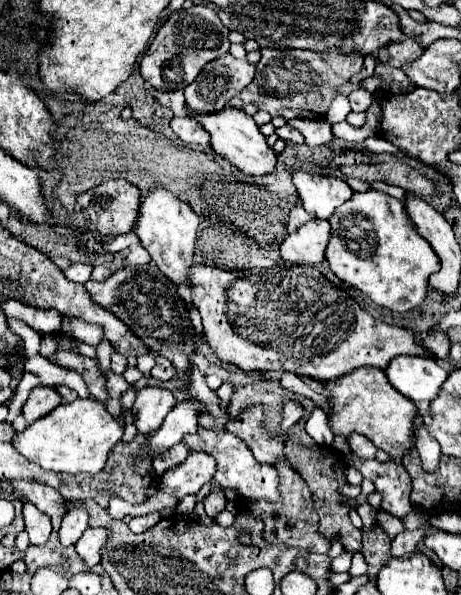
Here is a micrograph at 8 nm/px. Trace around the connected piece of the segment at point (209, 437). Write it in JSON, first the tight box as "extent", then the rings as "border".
{"extent":[184,428,282,502],"border":[[[200,428],[200,432],[186,436],[184,444],[192,452],[208,452],[216,458],[218,468],[216,468],[214,480],[218,484],[222,484],[224,488],[238,488],[240,494],[246,500],[258,500],[258,498],[264,498],[268,502],[280,502],[282,500],[282,496],[278,492],[278,484],[280,484],[278,470],[270,464],[256,462],[250,448],[246,448],[246,444],[242,440],[238,440],[234,434],[230,434],[230,432],[212,432],[212,430]]]}

